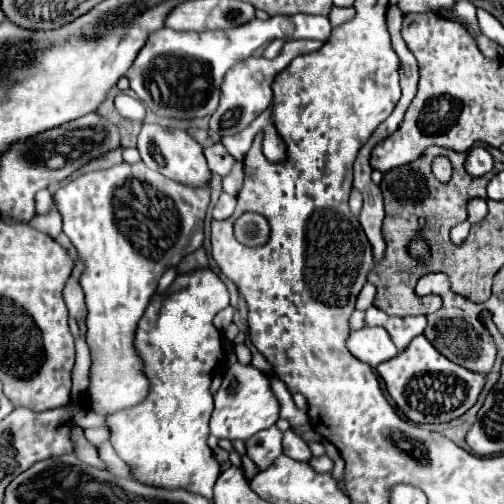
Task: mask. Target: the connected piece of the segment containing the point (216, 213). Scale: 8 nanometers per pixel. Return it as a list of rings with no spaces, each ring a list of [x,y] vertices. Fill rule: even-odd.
[[[221,193],[215,209],[213,209],[213,219],[227,219],[233,215],[235,209],[235,195],[229,193]]]

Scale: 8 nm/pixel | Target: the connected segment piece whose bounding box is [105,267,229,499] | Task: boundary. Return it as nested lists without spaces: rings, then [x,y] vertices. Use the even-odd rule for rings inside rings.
[[[209,267],[195,269],[185,275],[191,279],[183,291],[167,293],[161,297],[151,297],[141,321],[135,331],[135,353],[141,355],[143,373],[149,379],[149,395],[135,407],[117,411],[109,417],[107,429],[111,433],[109,441],[115,447],[117,455],[131,467],[131,479],[141,481],[143,485],[153,485],[161,489],[183,489],[207,499],[213,497],[213,485],[221,473],[219,463],[213,459],[213,451],[207,445],[209,439],[209,417],[213,411],[211,397],[211,379],[217,365],[223,363],[223,337],[221,331],[213,325],[213,317],[229,305],[227,285],[213,273]]]

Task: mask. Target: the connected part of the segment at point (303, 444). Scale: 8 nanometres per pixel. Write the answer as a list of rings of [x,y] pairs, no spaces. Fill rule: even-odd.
[[[285,431],[283,435],[283,453],[297,461],[309,461],[313,457],[307,441],[297,437],[293,431]]]

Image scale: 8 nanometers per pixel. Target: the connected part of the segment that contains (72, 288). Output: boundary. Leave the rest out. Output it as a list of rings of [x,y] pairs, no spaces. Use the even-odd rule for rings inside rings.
[[[71,277],[63,289],[63,299],[69,307],[69,315],[73,319],[81,319],[83,313],[85,313],[85,301],[83,301],[83,289],[81,285],[75,281],[75,277]]]

